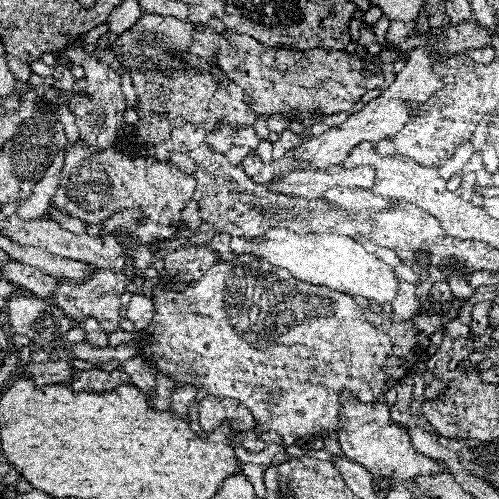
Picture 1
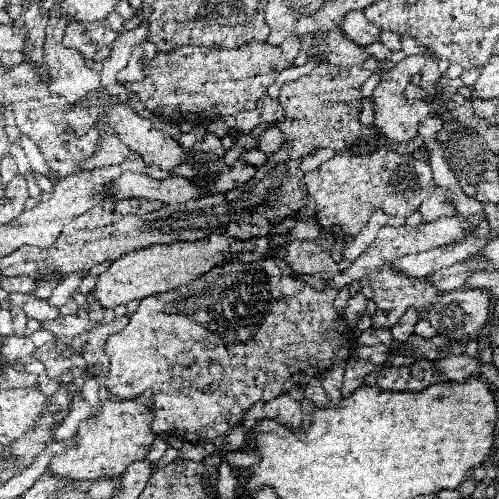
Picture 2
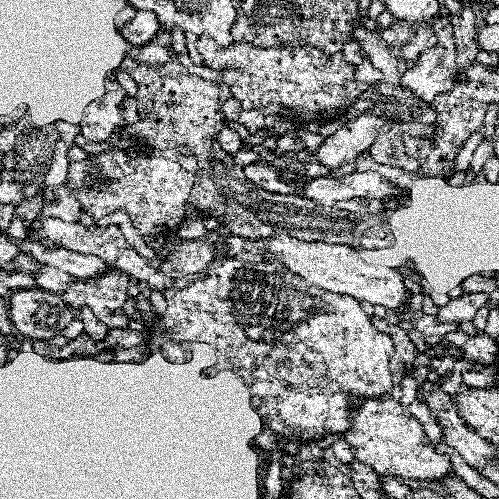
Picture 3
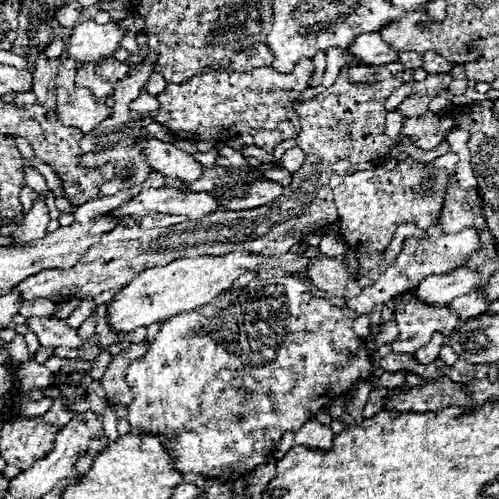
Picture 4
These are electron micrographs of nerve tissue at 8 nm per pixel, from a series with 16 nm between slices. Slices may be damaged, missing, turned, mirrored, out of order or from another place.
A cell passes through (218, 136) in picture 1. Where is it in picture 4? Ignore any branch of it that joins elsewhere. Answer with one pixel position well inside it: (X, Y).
(293, 159)

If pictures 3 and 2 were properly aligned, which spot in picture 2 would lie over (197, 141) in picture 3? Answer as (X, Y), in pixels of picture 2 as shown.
(301, 141)

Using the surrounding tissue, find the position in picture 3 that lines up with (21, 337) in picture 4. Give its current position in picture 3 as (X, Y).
(492, 313)

